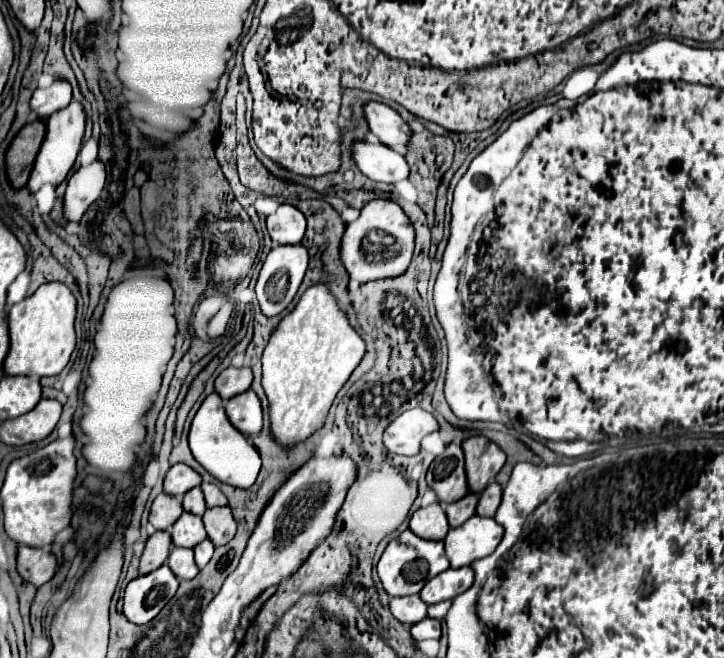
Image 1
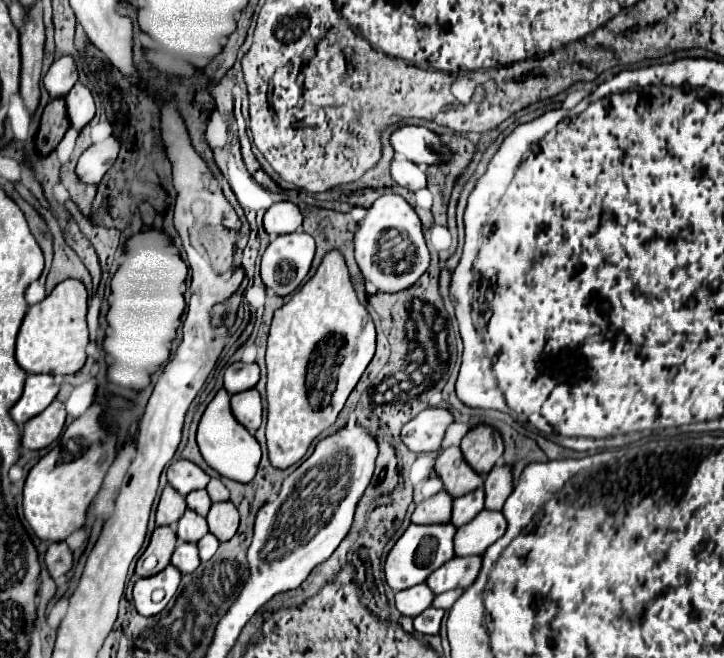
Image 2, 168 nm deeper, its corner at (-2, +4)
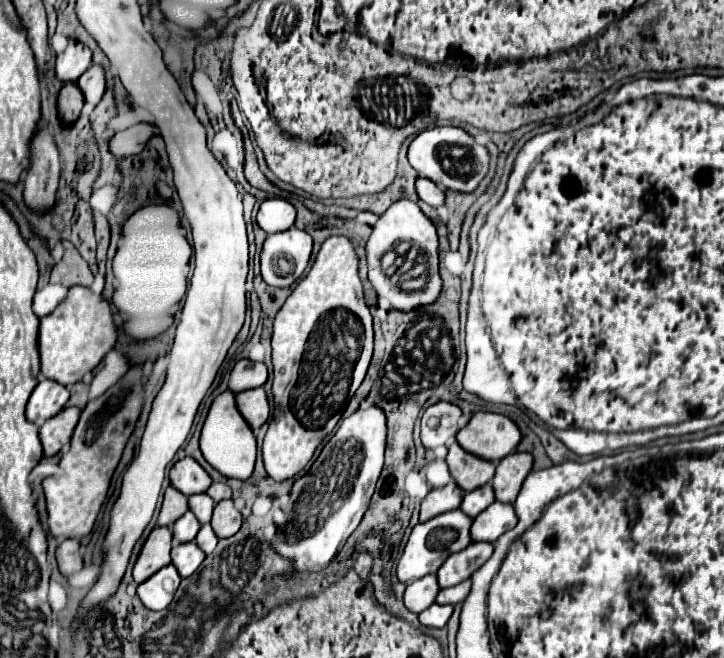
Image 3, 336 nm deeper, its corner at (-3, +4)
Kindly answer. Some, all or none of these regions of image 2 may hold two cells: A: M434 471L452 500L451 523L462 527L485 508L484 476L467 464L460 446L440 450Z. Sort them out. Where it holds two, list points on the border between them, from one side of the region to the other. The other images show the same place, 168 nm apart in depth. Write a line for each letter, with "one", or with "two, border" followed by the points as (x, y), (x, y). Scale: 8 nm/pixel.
A: two, border (483, 487), (479, 486), (454, 498)

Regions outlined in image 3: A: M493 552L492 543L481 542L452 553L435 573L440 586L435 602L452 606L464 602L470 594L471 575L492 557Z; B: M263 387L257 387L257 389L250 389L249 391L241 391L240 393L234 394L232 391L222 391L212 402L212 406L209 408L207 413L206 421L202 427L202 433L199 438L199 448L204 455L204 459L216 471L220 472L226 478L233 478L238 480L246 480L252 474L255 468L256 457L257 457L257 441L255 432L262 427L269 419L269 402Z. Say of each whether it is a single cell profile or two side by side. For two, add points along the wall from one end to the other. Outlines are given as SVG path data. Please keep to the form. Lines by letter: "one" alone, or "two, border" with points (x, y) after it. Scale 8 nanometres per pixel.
A: two, border (470, 580), (466, 579), (452, 586), (440, 588)
B: two, border (235, 394), (234, 400), (237, 410), (254, 432)

